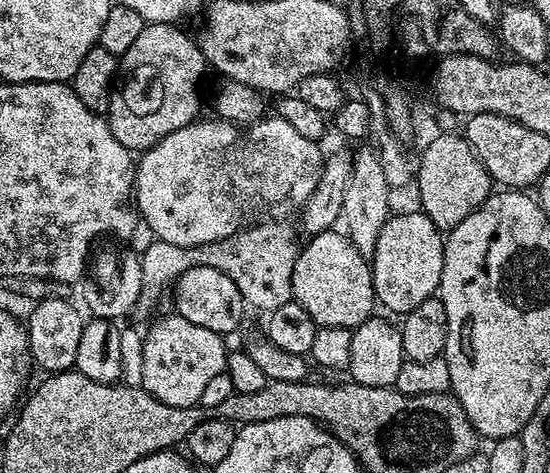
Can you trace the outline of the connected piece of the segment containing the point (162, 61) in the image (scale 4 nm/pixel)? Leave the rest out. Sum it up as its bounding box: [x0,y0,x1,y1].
[105,24,205,149]

